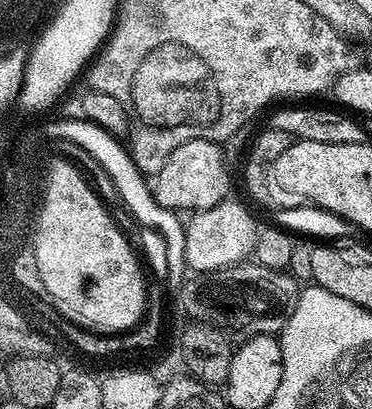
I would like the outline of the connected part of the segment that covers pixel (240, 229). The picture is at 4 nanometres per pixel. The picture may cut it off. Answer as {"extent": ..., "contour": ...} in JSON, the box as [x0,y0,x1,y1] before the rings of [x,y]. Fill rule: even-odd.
{"extent":[185,198,260,274],"contour":[[[234,198],[222,200],[217,206],[213,206],[209,210],[201,210],[194,213],[186,221],[185,227],[185,258],[187,259],[188,269],[195,274],[203,274],[199,272],[215,272],[222,273],[225,268],[232,268],[235,264],[242,264],[254,253],[255,243],[257,242],[260,225],[255,225],[255,220],[251,217],[251,212],[243,204],[238,204]]]}

